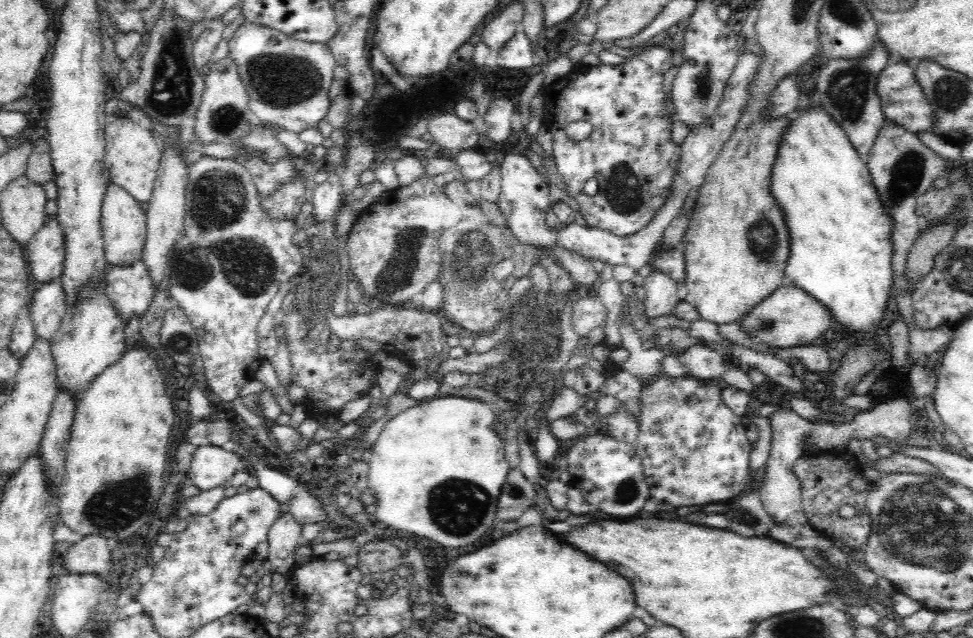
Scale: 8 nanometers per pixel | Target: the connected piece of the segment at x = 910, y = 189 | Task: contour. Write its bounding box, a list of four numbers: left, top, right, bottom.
[867,123,945,290]

